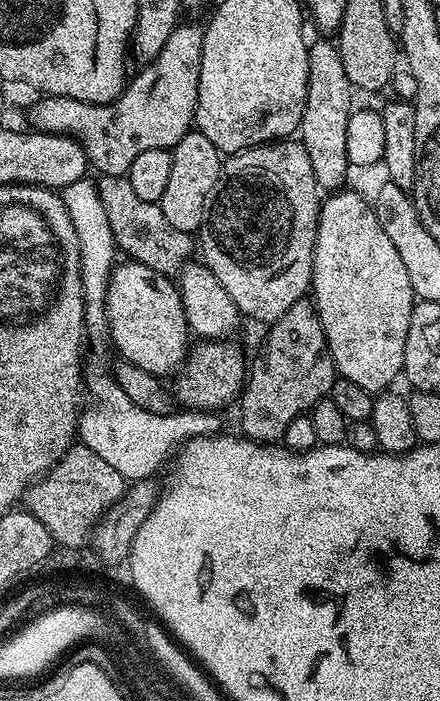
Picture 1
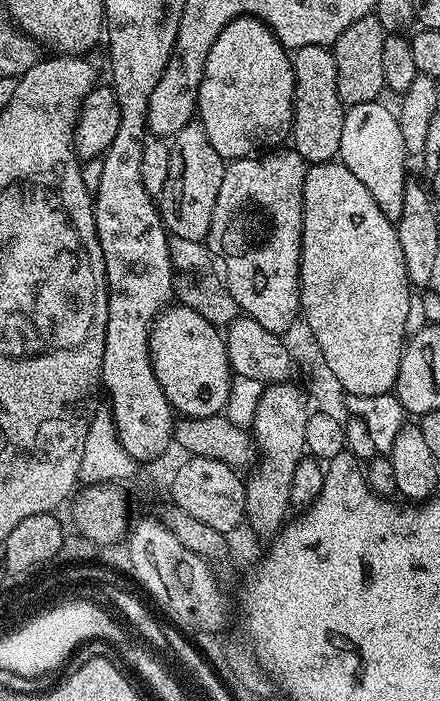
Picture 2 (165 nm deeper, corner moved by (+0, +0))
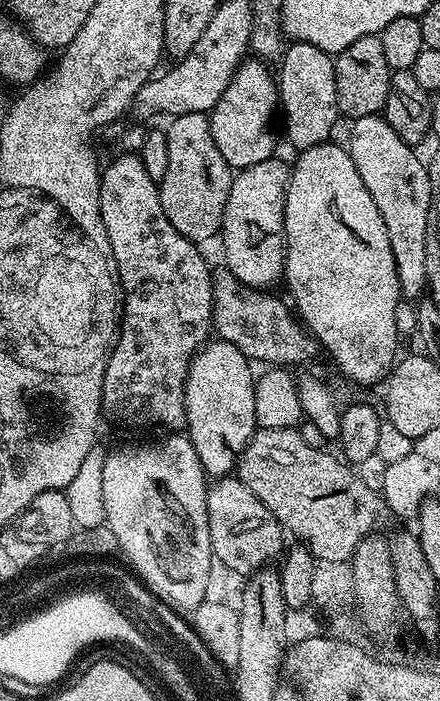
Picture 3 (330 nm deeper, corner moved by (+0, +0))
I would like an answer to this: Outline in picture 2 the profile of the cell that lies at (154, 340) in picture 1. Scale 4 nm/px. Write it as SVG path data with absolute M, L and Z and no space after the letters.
M176 302L152 323L148 345L158 386L181 417L210 418L227 409L234 373L228 361L228 345L217 325Z

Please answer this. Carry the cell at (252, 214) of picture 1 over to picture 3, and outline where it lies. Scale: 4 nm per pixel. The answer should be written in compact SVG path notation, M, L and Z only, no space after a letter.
M279 158L266 162L258 162L258 166L241 168L233 175L230 194L224 211L224 260L227 271L233 272L239 280L251 288L271 289L272 283L284 275L284 207L286 206L286 190L290 168Z

